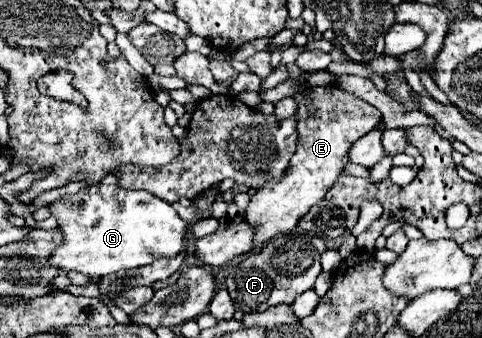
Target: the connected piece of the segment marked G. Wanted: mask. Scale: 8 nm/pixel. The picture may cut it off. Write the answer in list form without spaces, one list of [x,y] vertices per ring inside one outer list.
[[[92,185],[86,191],[80,191],[76,195],[62,197],[52,203],[52,215],[58,219],[58,227],[64,233],[64,245],[58,247],[50,255],[50,263],[54,267],[66,269],[66,271],[80,271],[90,277],[104,277],[108,273],[118,273],[122,269],[136,269],[144,267],[160,257],[172,259],[178,257],[184,249],[184,241],[188,235],[188,223],[178,217],[176,209],[158,199],[156,195],[150,195],[148,191],[128,191],[120,185]]]

